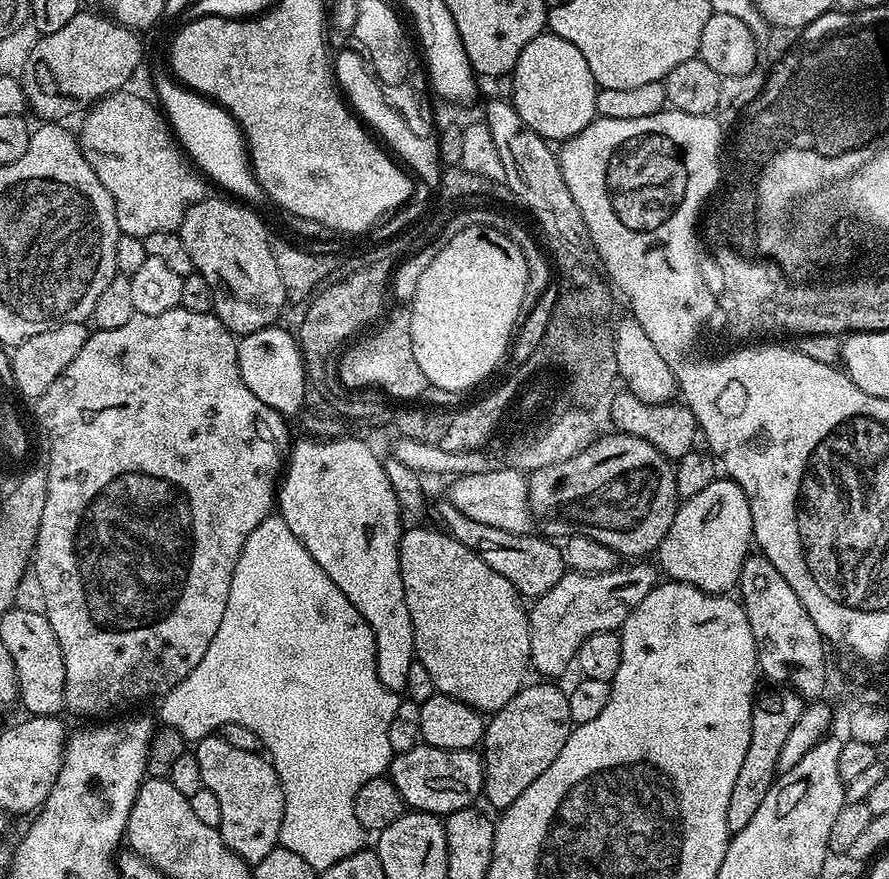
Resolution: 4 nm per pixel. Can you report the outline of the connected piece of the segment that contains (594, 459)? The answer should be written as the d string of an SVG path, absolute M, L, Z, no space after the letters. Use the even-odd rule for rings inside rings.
M625 432L611 435L601 435L591 446L574 454L574 458L566 458L566 462L531 473L528 476L528 507L532 509L535 523L545 537L584 536L608 546L620 558L644 558L647 552L655 553L659 549L681 503L676 489L676 469L673 461L663 456L650 442Z

